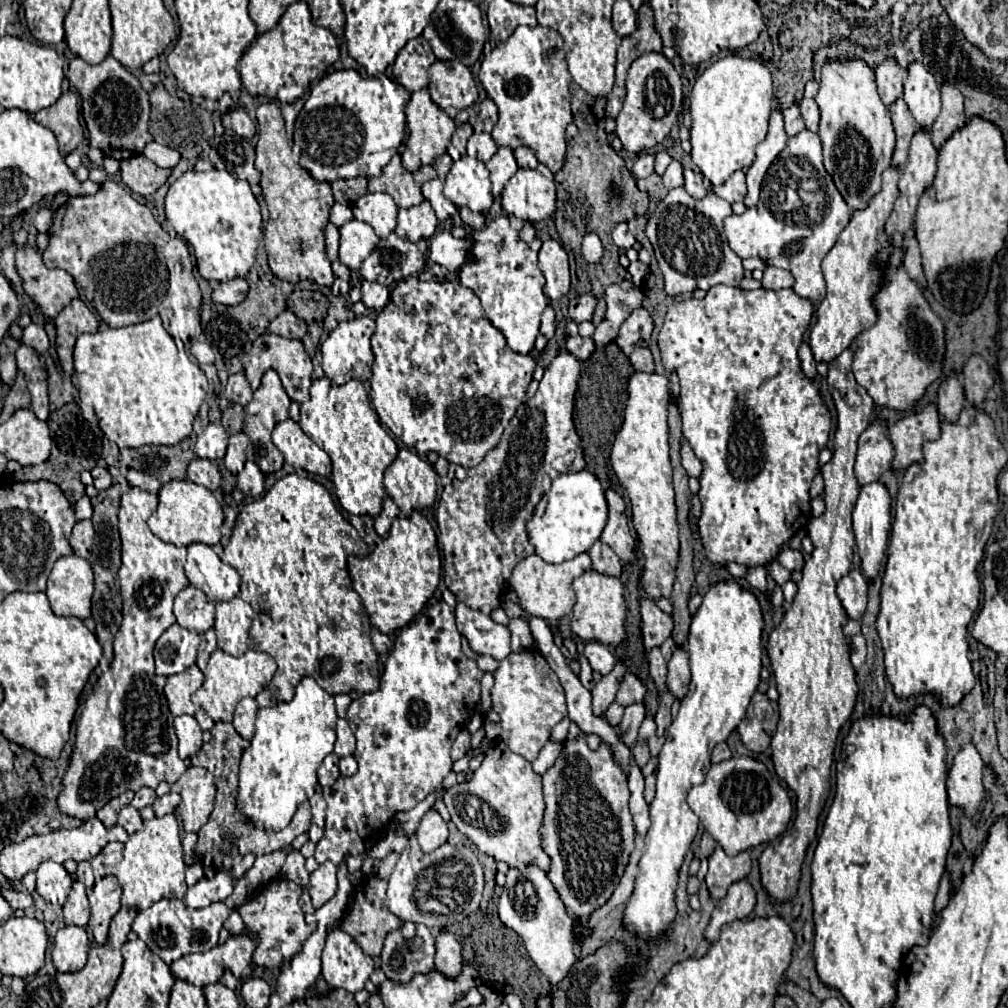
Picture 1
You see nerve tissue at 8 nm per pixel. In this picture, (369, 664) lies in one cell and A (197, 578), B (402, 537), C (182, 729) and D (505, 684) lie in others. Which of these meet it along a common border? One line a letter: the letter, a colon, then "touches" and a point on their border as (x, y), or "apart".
A: touches (235, 570)
B: touches (353, 587)
C: apart
D: apart

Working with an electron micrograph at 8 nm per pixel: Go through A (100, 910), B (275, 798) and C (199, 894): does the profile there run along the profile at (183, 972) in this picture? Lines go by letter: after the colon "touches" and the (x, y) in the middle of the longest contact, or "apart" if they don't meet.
A: apart
B: apart
C: apart

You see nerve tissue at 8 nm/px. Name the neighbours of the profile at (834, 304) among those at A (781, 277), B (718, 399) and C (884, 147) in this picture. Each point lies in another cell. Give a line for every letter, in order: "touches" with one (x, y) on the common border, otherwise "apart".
A: apart
B: touches (812, 321)
C: touches (877, 193)

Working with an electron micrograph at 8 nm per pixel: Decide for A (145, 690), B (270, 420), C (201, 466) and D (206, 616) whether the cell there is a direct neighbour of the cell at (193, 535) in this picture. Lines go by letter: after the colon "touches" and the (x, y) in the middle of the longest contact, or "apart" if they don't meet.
A: touches (155, 534)
B: apart
C: touches (201, 484)
D: apart

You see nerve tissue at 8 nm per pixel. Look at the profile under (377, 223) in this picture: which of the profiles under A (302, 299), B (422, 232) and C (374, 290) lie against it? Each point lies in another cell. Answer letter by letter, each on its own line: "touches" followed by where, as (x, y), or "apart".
A: apart
B: touches (396, 219)
C: apart

